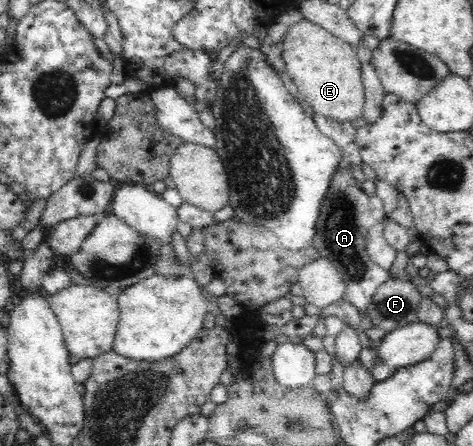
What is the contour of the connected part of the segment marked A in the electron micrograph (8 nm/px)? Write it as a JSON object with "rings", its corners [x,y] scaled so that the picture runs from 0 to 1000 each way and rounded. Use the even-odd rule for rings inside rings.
{"rings":[[[721,370],[702,401],[700,419],[691,426],[679,462],[679,478],[668,507],[658,552],[666,554],[679,576],[693,578],[734,641],[725,673],[740,677],[759,693],[761,729],[770,740],[789,735],[789,720],[776,706],[789,664],[805,637],[822,628],[825,610],[784,583],[774,558],[774,529],[780,513],[814,493],[816,478],[803,446],[776,435],[755,408],[740,381]]]}

